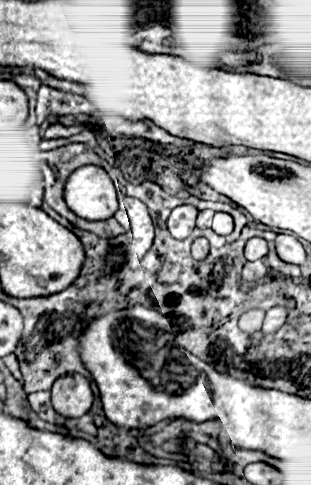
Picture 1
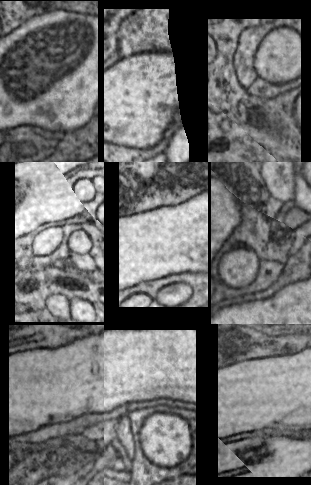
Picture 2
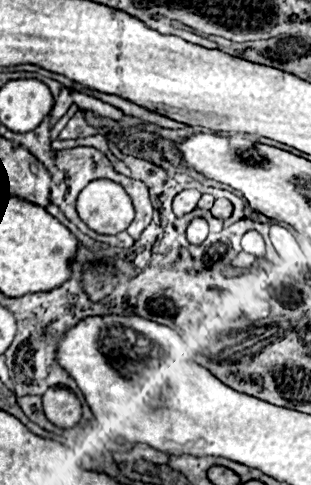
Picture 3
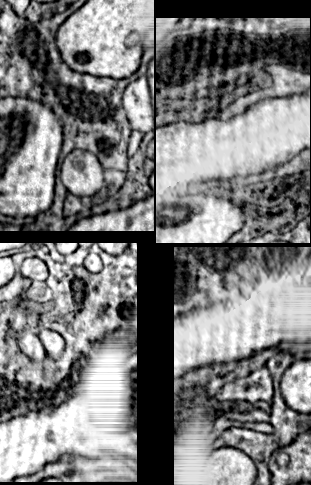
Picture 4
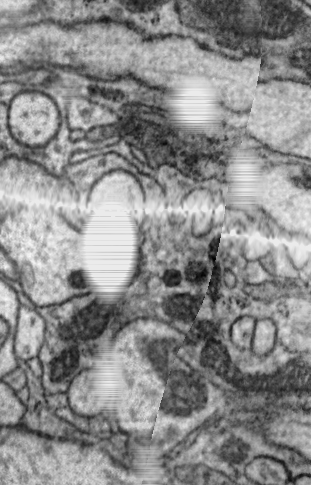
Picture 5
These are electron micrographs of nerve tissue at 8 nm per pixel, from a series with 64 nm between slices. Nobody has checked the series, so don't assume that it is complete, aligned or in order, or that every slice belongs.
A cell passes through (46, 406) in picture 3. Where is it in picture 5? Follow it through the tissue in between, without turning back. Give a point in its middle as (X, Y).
(88, 392)

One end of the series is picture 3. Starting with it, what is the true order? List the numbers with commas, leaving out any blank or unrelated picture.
3, 2, 1, 4, 5

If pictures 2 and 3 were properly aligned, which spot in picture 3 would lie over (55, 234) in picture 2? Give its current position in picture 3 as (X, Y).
(279, 235)

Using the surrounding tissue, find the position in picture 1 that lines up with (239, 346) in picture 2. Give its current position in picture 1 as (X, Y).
(274, 62)

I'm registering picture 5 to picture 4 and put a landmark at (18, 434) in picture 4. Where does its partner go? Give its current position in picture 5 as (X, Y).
(284, 412)

